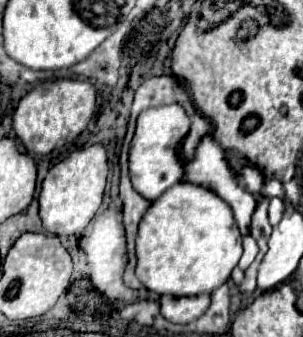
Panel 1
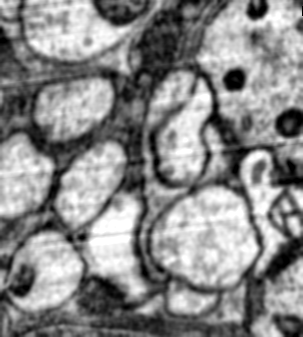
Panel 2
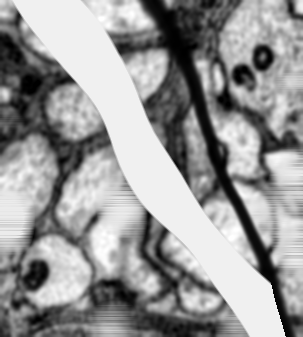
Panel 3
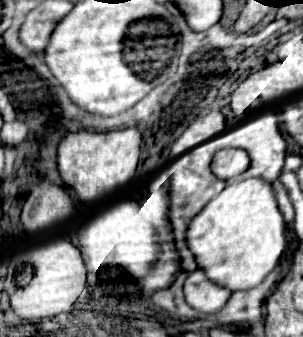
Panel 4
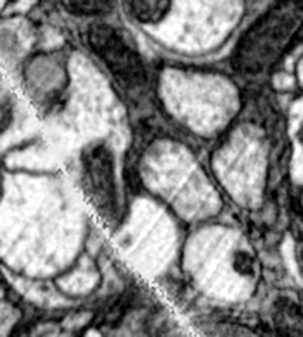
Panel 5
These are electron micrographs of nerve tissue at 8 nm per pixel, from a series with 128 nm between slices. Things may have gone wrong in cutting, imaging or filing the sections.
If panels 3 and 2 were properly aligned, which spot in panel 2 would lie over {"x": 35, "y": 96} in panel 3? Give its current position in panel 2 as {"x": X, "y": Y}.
{"x": 37, "y": 91}

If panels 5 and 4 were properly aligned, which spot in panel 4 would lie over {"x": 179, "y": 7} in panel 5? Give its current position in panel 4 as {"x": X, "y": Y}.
{"x": 128, "y": 62}

